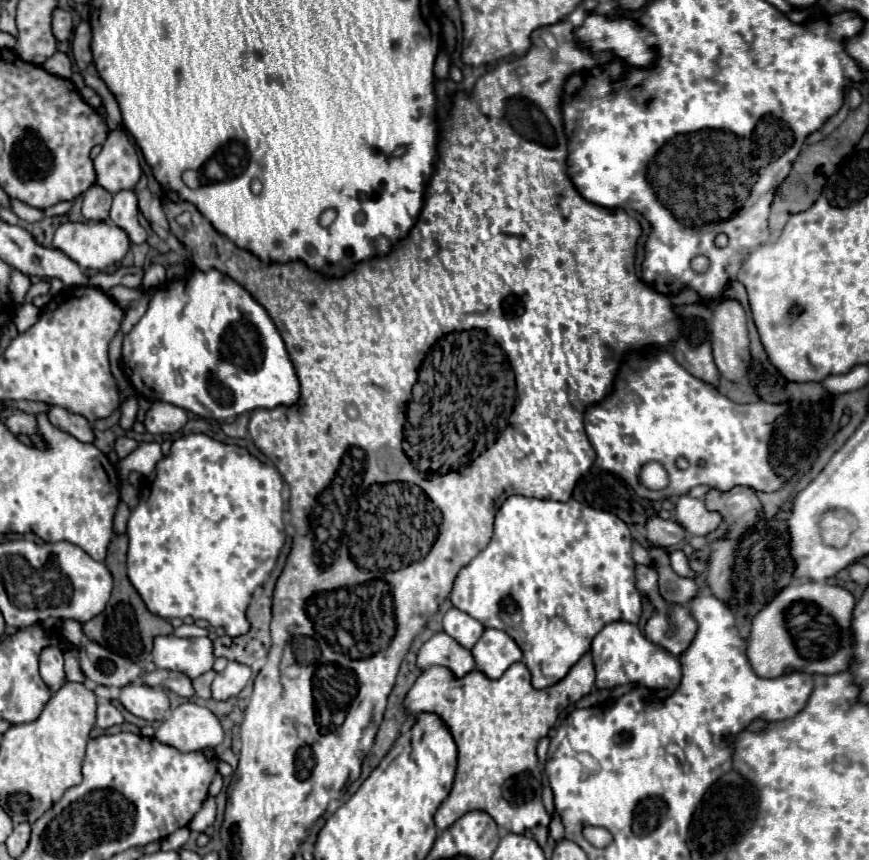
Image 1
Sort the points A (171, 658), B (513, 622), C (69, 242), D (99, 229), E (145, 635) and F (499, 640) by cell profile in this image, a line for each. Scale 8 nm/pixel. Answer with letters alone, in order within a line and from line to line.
A
B
C D
E
F

